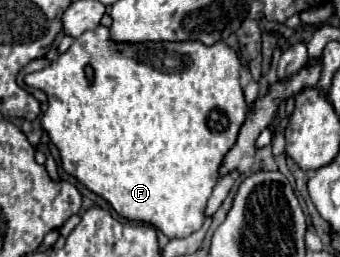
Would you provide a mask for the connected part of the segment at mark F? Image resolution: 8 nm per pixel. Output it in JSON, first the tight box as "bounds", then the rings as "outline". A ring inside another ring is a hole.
{"bounds":[26,25,246,239],"outline":[[[98,25],[94,31],[82,33],[72,47],[62,53],[56,61],[52,61],[46,69],[38,73],[26,75],[26,83],[34,89],[42,89],[48,95],[48,111],[42,117],[42,127],[48,133],[50,141],[60,149],[62,157],[62,169],[70,175],[74,175],[82,185],[86,185],[92,193],[104,197],[112,209],[122,215],[128,221],[140,221],[150,223],[156,229],[160,229],[168,239],[182,239],[190,233],[198,231],[204,223],[204,209],[212,195],[212,189],[220,181],[220,165],[224,163],[224,155],[234,147],[238,131],[246,119],[246,101],[240,87],[240,59],[234,49],[230,49],[224,41],[214,43],[212,47],[206,47],[200,41],[184,41],[184,43],[140,43],[140,45],[116,45],[110,41],[108,29]],[[84,65],[94,67],[94,83],[88,83],[84,75]]]}

